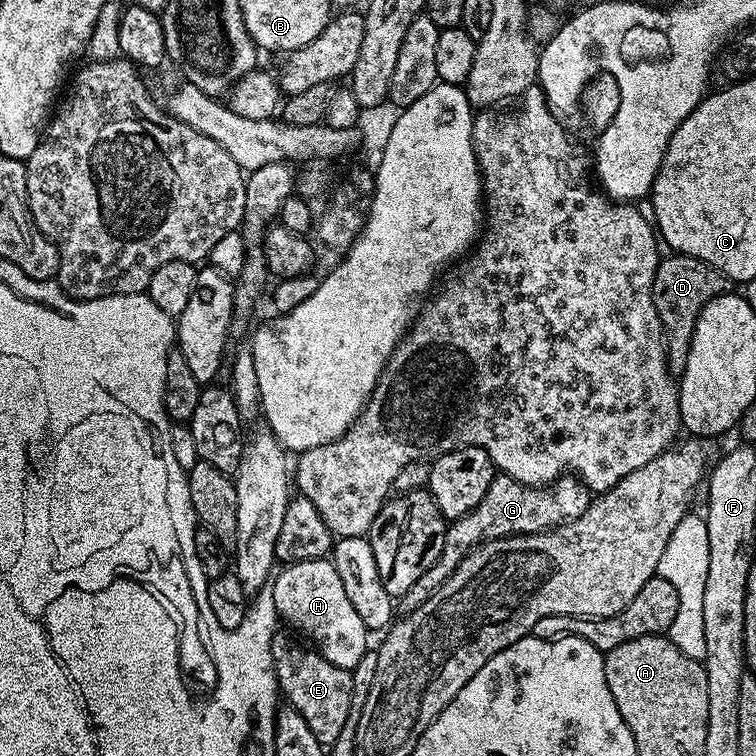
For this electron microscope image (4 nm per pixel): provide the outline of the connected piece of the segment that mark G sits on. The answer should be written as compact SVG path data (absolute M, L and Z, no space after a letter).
M503 474L493 476L490 490L486 490L482 502L478 502L478 506L474 506L474 510L470 510L462 518L448 524L442 542L442 554L434 562L434 566L430 566L430 570L426 570L426 574L422 574L422 578L418 578L414 586L410 586L406 594L398 597L399 611L407 614L418 610L418 606L422 606L426 598L435 594L447 582L450 574L454 574L457 566L470 555L472 549L480 544L507 536L547 532L549 528L557 528L559 524L568 524L574 518L586 514L593 499L593 493L589 492L588 487L571 474L565 474L543 488L532 488L529 484L523 484Z

